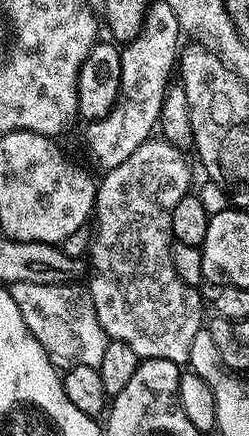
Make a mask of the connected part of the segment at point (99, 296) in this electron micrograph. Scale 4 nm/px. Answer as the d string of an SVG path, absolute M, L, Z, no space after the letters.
M153 137L148 142L143 143L138 149L134 149L134 153L130 153L130 157L126 157L126 161L122 161L122 165L118 165L114 170L107 172L99 180L96 189L96 206L94 208L94 223L96 219L96 229L91 236L90 256L92 255L92 263L90 259L90 267L96 272L92 275L92 280L86 283L86 290L92 299L93 307L96 310L98 321L101 323L102 329L108 335L109 339L117 339L126 345L130 345L130 349L134 349L134 353L138 353L141 360L145 359L165 359L166 361L174 361L181 365L187 364L190 357L190 345L194 345L194 333L202 330L200 323L204 319L204 307L200 304L200 291L197 288L186 285L186 281L182 281L182 277L178 277L178 273L174 273L174 261L172 260L172 226L170 225L170 217L174 213L174 205L178 205L178 201L182 201L184 195L189 194L192 183L192 171L188 168L188 163L184 160L185 152L168 142L163 137Z

